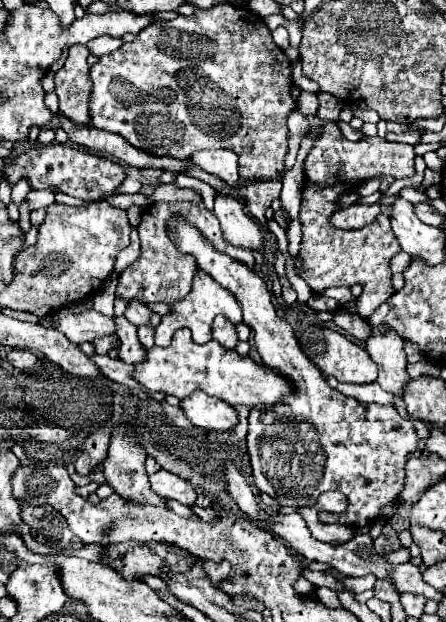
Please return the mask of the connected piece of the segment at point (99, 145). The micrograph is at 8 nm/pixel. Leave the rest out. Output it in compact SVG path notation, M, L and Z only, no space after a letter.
M58 113L60 127L68 133L72 143L78 143L82 147L90 147L94 151L100 151L100 155L108 159L118 159L120 163L126 163L126 167L136 169L160 169L162 173L184 173L188 165L192 165L190 159L174 159L174 157L156 157L152 153L144 153L142 149L136 149L134 145L128 145L124 137L116 133L108 133L104 129L88 129L86 125L78 125L72 119Z

